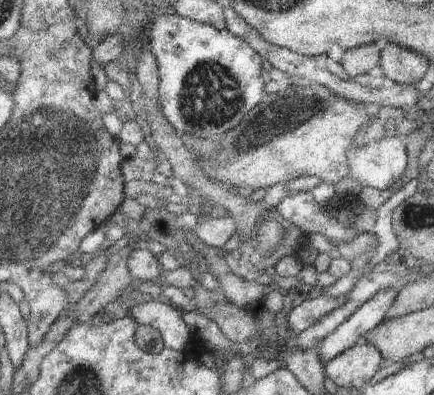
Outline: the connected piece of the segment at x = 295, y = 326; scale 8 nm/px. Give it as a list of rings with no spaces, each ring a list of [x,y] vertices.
[[[321,295],[312,300],[304,299],[302,304],[298,305],[288,314],[288,334],[296,335],[309,329],[309,326],[319,321],[321,316],[342,306],[347,296],[344,295],[337,299],[328,299],[326,296]]]

